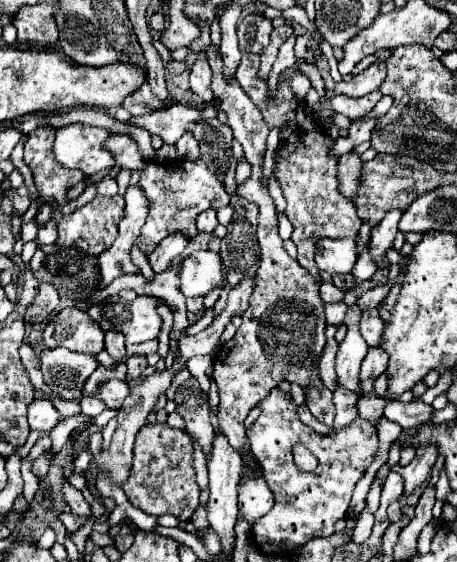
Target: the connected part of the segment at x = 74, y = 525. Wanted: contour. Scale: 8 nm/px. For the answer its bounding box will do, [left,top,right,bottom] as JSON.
[58,511,95,536]

